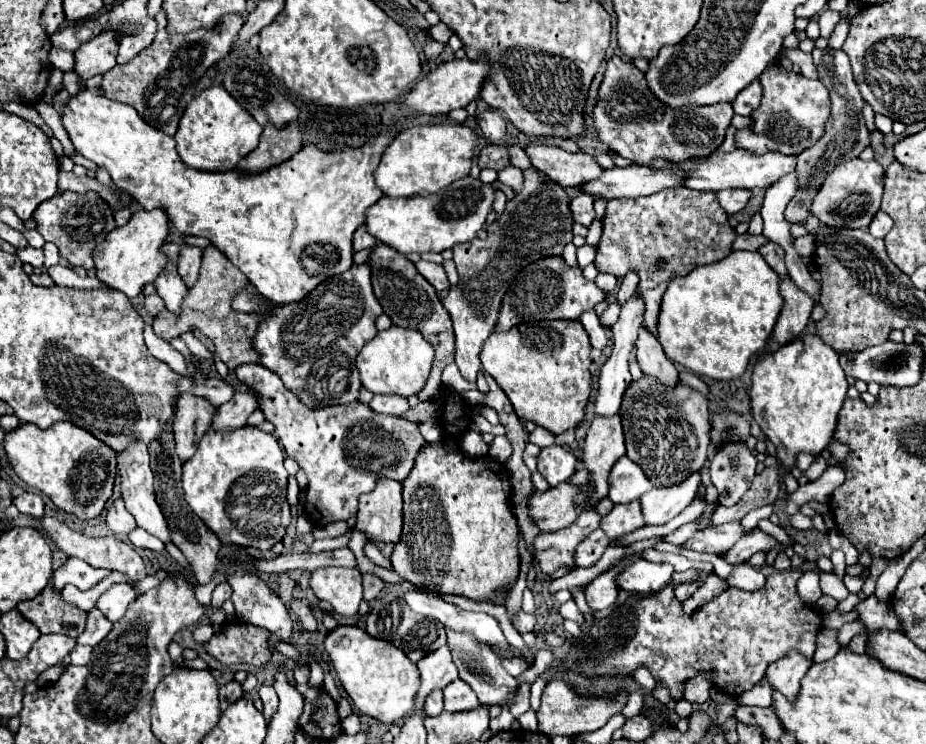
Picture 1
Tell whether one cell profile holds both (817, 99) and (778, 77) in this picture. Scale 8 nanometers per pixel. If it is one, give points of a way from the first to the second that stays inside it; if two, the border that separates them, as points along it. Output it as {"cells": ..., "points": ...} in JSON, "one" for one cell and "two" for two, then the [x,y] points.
{"cells":"one","points":[[807,89],[796,93]]}

